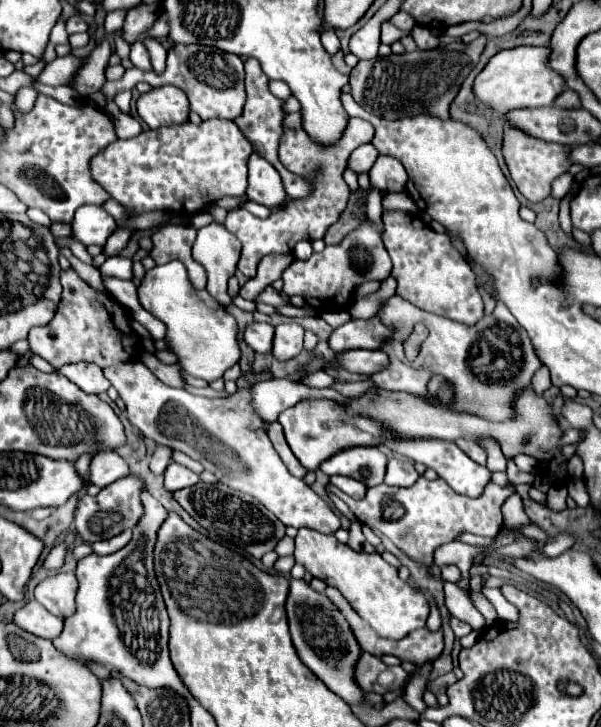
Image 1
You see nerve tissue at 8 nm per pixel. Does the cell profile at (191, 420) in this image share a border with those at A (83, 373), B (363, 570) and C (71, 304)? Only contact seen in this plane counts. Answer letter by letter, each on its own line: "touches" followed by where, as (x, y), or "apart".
A: touches (107, 378)
B: touches (315, 530)
C: touches (121, 364)

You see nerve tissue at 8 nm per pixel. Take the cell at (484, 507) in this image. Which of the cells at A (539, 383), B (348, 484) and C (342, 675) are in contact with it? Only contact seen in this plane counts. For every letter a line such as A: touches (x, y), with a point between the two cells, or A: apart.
A: apart
B: touches (348, 494)
C: apart

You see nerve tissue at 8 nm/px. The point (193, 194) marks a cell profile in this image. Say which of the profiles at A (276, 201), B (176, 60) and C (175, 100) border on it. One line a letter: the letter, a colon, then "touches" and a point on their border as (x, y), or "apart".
A: touches (247, 173)
B: touches (218, 117)
C: touches (170, 125)

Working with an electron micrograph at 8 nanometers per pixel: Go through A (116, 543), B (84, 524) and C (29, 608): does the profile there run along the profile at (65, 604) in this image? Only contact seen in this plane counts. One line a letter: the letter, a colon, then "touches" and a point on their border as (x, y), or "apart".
A: apart
B: apart
C: touches (48, 610)

